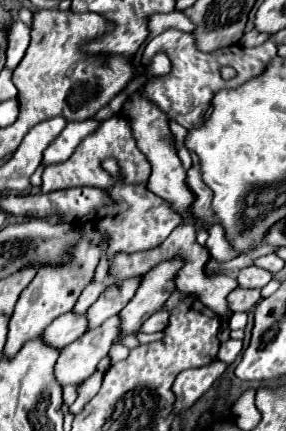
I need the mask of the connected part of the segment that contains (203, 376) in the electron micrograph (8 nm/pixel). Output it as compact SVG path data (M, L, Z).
M215 360L203 368L191 368L183 370L173 384L173 394L175 394L175 404L173 404L173 414L181 414L183 410L191 408L209 388L211 384L221 378L225 372L227 364L221 364L221 360Z

